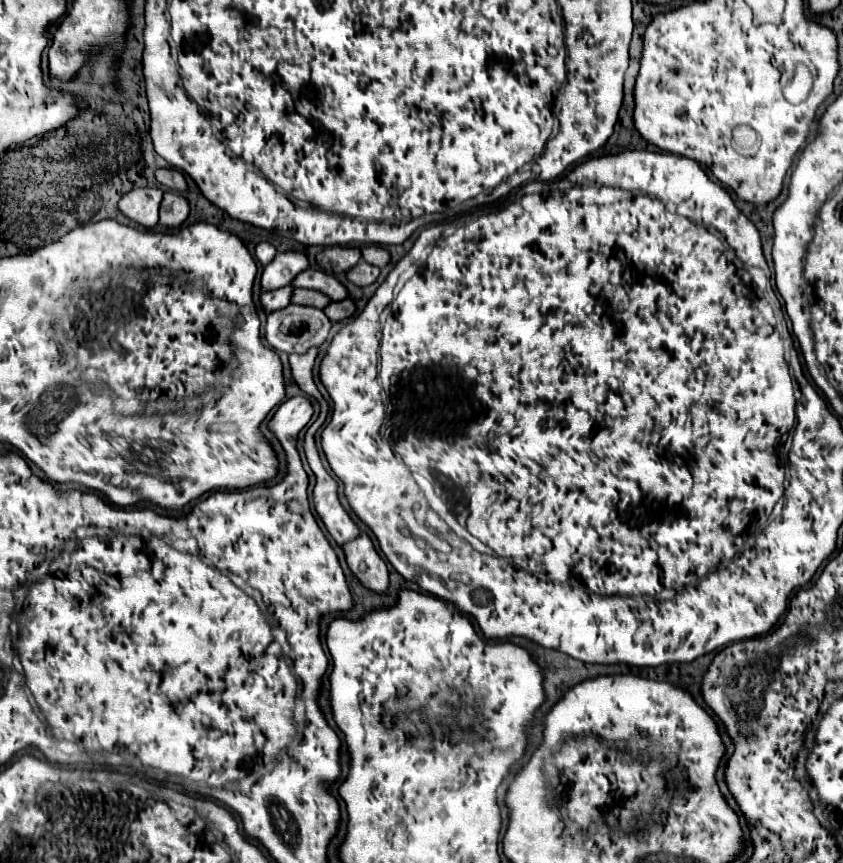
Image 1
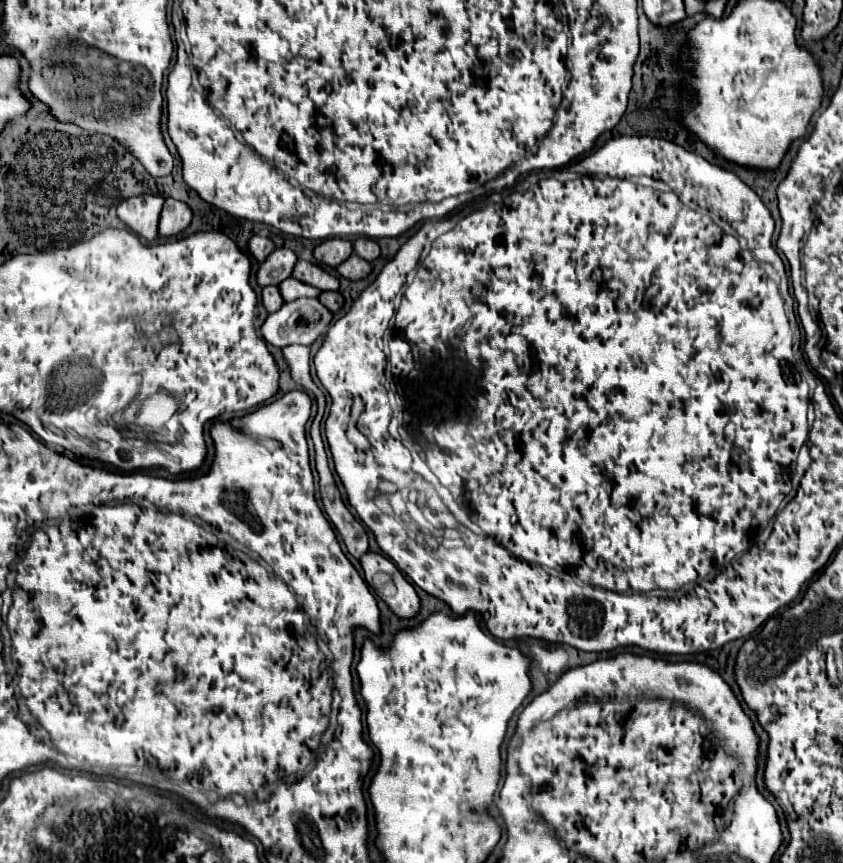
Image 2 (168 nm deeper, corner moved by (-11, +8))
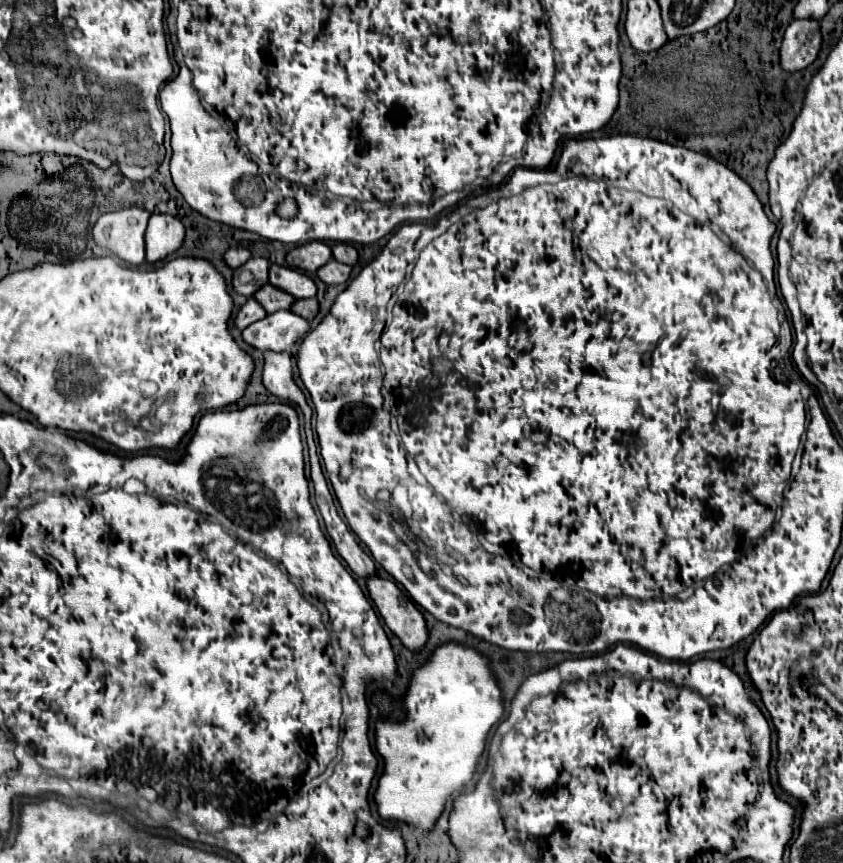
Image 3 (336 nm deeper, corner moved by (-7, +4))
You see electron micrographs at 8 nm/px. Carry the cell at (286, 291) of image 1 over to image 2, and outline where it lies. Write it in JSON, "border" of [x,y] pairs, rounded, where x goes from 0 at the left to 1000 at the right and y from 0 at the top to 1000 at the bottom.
{"border":[[[314,331],[310,338],[310,350],[319,364],[329,362],[336,355],[336,348],[331,345],[331,334],[329,331]]]}

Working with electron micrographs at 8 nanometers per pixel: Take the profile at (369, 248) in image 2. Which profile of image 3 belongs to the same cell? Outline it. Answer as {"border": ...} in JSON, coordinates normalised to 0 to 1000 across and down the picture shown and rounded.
{"border":[[[395,283],[393,290],[395,290],[395,299],[402,301],[402,304],[407,304],[407,306],[419,308],[426,301],[426,292],[416,283]]]}

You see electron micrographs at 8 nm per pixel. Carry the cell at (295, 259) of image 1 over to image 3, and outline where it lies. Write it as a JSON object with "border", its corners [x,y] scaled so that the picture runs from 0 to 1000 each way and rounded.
{"border":[[[298,299],[288,308],[284,308],[276,317],[276,334],[288,343],[300,343],[307,331],[317,329],[319,301],[317,299]]]}

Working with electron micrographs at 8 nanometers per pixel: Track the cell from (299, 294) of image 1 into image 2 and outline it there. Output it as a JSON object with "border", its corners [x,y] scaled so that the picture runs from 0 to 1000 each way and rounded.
{"border":[[[340,322],[340,324],[336,324],[331,329],[331,341],[333,341],[333,345],[338,350],[348,350],[348,348],[352,348],[357,343],[376,345],[376,341],[381,341],[381,336],[374,336],[371,331],[364,331],[364,329],[359,329],[359,327],[350,324],[350,322]]]}

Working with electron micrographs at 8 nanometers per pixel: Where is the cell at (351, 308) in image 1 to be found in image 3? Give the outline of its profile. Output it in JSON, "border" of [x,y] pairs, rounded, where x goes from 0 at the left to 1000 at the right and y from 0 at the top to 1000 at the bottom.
{"border":[[[364,345],[364,348],[350,348],[348,357],[345,357],[350,364],[364,368],[364,371],[371,371],[378,362],[378,348],[376,345]]]}

